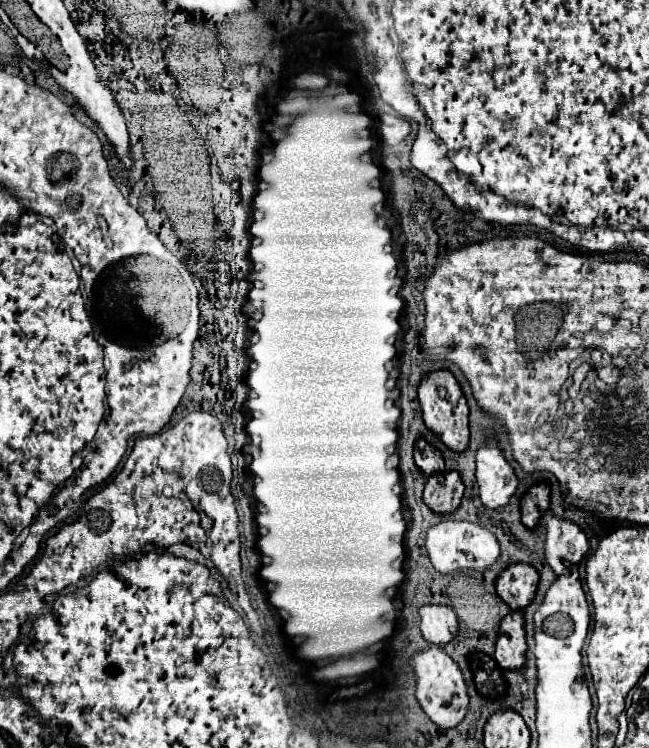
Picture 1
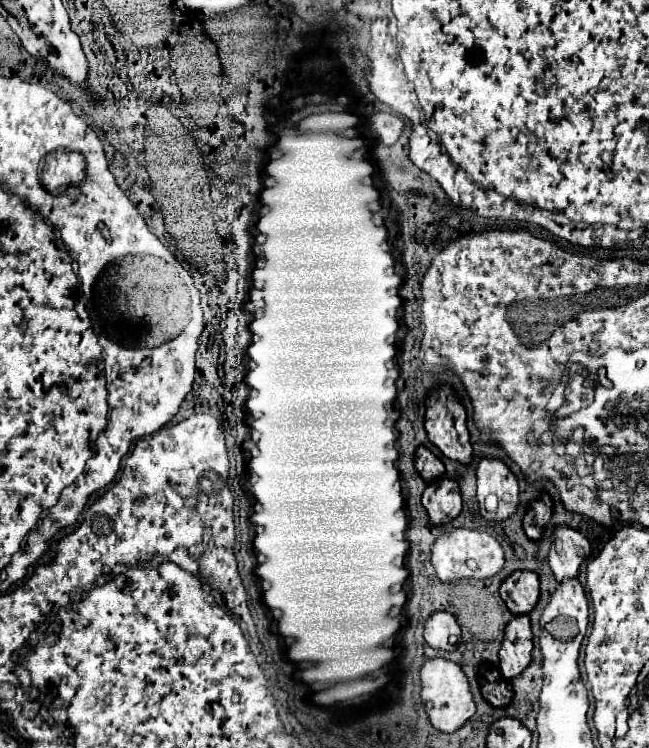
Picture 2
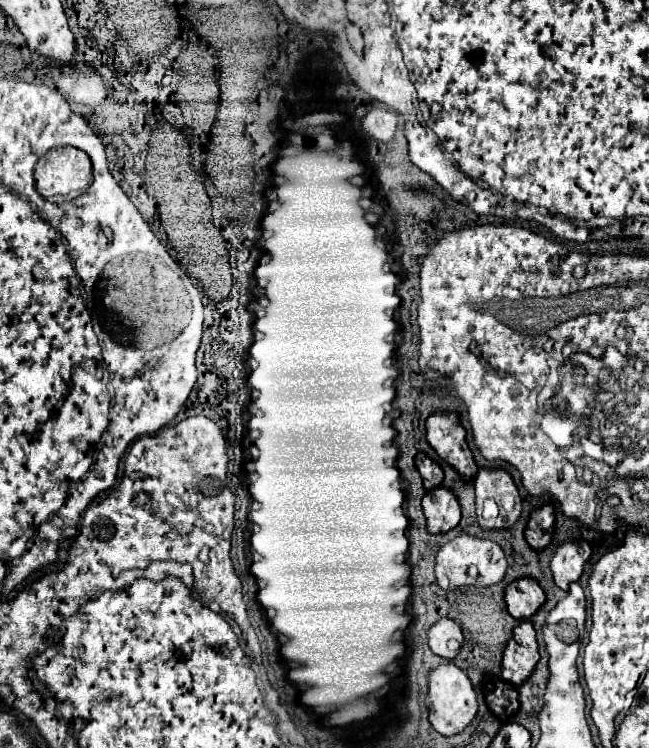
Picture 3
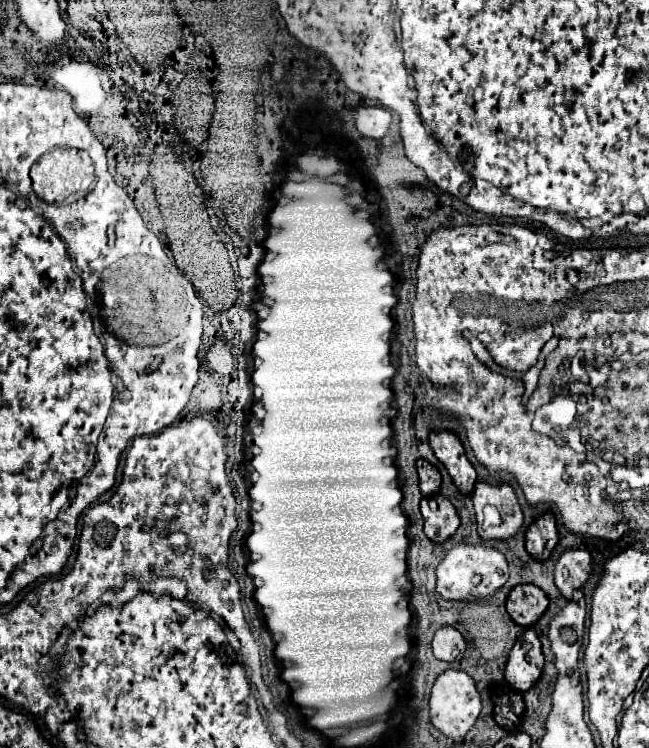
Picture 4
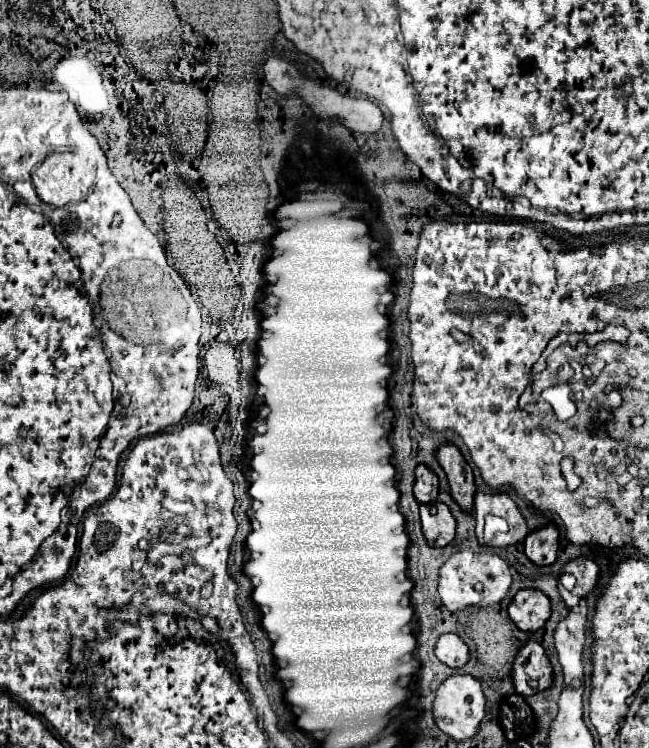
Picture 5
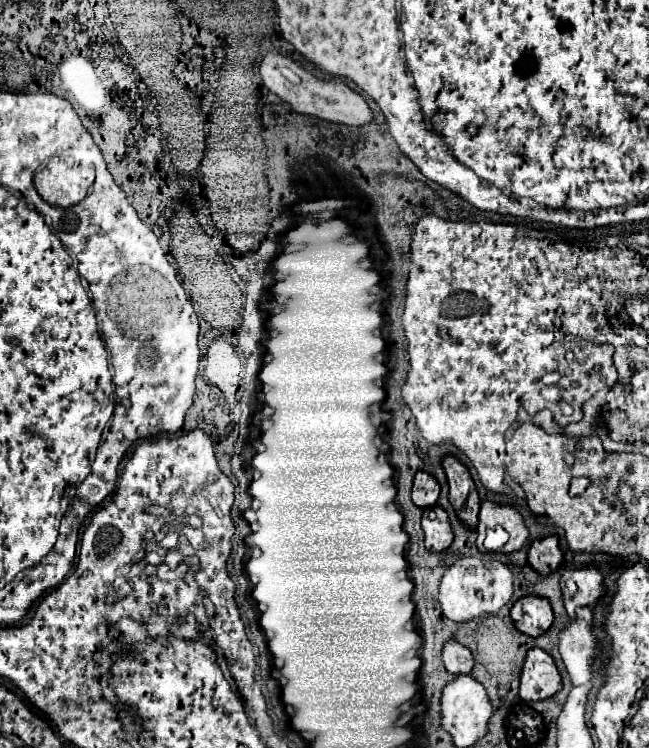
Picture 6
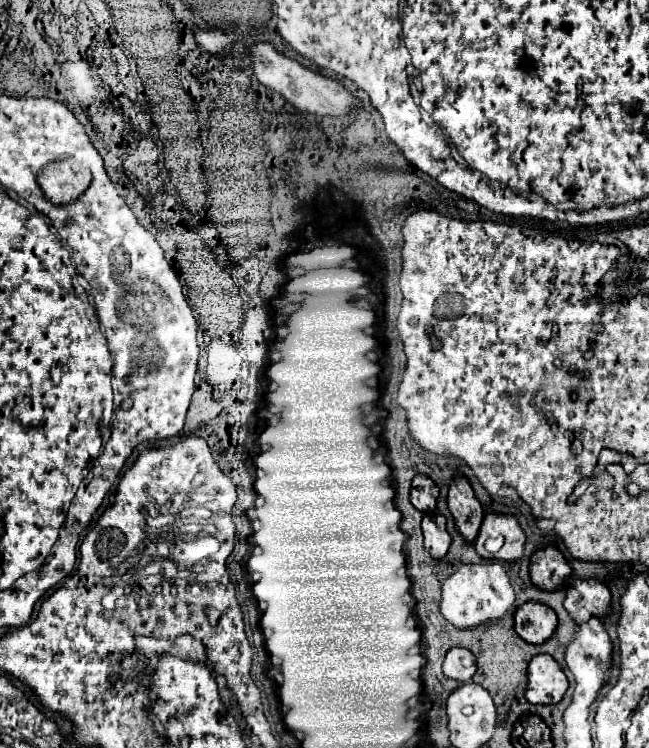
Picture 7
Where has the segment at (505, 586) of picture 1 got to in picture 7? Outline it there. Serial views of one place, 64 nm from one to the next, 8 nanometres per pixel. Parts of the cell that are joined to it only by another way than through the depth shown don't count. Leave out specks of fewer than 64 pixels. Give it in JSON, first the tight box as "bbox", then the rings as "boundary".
{"bbox":[514,602,558,644],"boundary":[[[524,602],[514,610],[516,632],[532,644],[542,644],[548,640],[556,628],[556,622],[558,620],[552,608],[540,602]]]}

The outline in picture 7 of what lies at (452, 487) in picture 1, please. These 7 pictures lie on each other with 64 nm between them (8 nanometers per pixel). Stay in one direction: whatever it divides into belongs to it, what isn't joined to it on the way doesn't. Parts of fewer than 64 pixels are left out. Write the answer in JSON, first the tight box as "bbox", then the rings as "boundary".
{"bbox":[422,512,452,558],"boundary":[[[440,512],[424,514],[422,532],[424,532],[424,548],[430,552],[430,556],[444,558],[444,554],[452,544],[450,534],[446,532],[446,518]]]}

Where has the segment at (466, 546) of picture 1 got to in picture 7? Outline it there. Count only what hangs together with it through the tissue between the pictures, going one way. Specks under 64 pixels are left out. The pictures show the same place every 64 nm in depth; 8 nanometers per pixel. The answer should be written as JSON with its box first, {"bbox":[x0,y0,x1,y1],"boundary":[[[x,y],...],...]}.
{"bbox":[440,562,514,628],"boundary":[[[480,562],[480,564],[460,564],[454,574],[450,574],[442,584],[440,612],[442,616],[458,626],[470,628],[504,616],[514,604],[514,588],[502,564],[498,562]]]}

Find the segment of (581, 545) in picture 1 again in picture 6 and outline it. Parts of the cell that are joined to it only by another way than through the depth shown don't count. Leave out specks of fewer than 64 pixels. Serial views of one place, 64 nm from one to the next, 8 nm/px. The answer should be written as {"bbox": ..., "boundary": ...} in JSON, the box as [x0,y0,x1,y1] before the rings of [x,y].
{"bbox":[562,566,604,618],"boundary":[[[596,566],[576,568],[570,572],[570,578],[576,582],[578,590],[574,594],[568,594],[566,590],[562,590],[562,598],[564,598],[566,612],[572,618],[576,616],[576,606],[594,604],[604,594],[604,586],[602,586],[602,574],[598,572]]]}

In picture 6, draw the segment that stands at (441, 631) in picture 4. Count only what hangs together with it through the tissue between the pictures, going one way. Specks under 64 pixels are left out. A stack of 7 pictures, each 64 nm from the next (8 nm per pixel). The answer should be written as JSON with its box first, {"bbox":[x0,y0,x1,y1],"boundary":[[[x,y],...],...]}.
{"bbox":[442,640,474,674],"boundary":[[[448,640],[442,648],[442,660],[448,672],[452,674],[470,674],[472,666],[474,666],[474,658],[472,652],[458,644],[456,640]]]}

